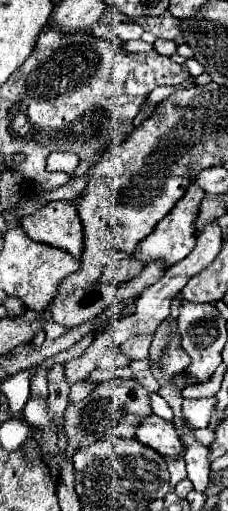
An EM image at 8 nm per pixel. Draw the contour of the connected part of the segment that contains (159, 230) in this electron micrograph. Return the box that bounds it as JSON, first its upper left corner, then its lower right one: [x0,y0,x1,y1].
[135,179,205,265]

